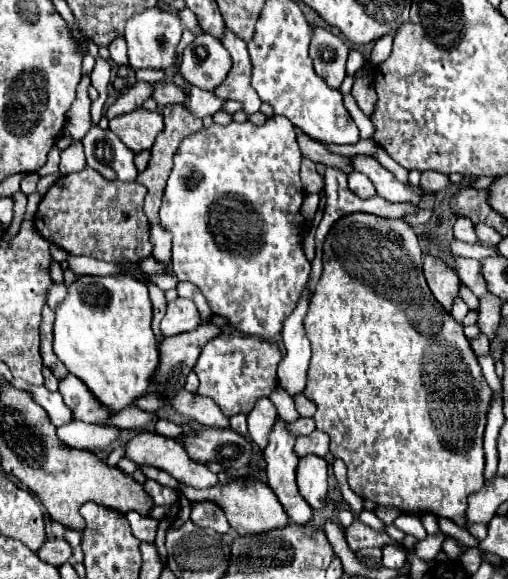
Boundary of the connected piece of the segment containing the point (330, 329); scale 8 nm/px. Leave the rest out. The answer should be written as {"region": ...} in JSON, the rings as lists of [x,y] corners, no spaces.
{"region":[[[348,214],[332,226],[328,238],[324,240],[324,270],[316,290],[310,298],[308,314],[304,318],[306,336],[312,344],[312,358],[306,378],[306,396],[316,402],[318,410],[314,414],[316,428],[330,436],[330,452],[334,458],[342,458],[348,466],[348,484],[364,500],[376,502],[378,506],[400,508],[404,512],[434,512],[438,516],[454,520],[458,526],[466,524],[464,510],[466,498],[484,486],[484,428],[486,410],[492,400],[492,390],[488,388],[478,358],[470,348],[468,338],[458,324],[432,296],[424,274],[422,274],[422,250],[416,232],[404,220],[380,218],[376,214]]]}

